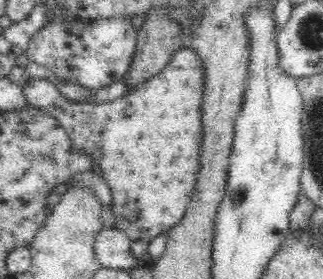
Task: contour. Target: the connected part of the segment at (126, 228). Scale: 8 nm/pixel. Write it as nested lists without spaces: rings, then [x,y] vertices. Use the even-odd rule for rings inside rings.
[[[186,46],[174,51],[160,73],[114,101],[98,105],[70,102],[46,78],[24,81],[20,88],[29,106],[38,107],[44,114],[54,117],[68,134],[72,150],[88,154],[92,160],[92,169],[100,170],[111,189],[113,199],[110,206],[115,217],[115,228],[124,232],[130,242],[142,240],[150,243],[180,223],[197,184],[196,171],[204,133],[200,107],[203,81],[202,60],[191,47]]]

